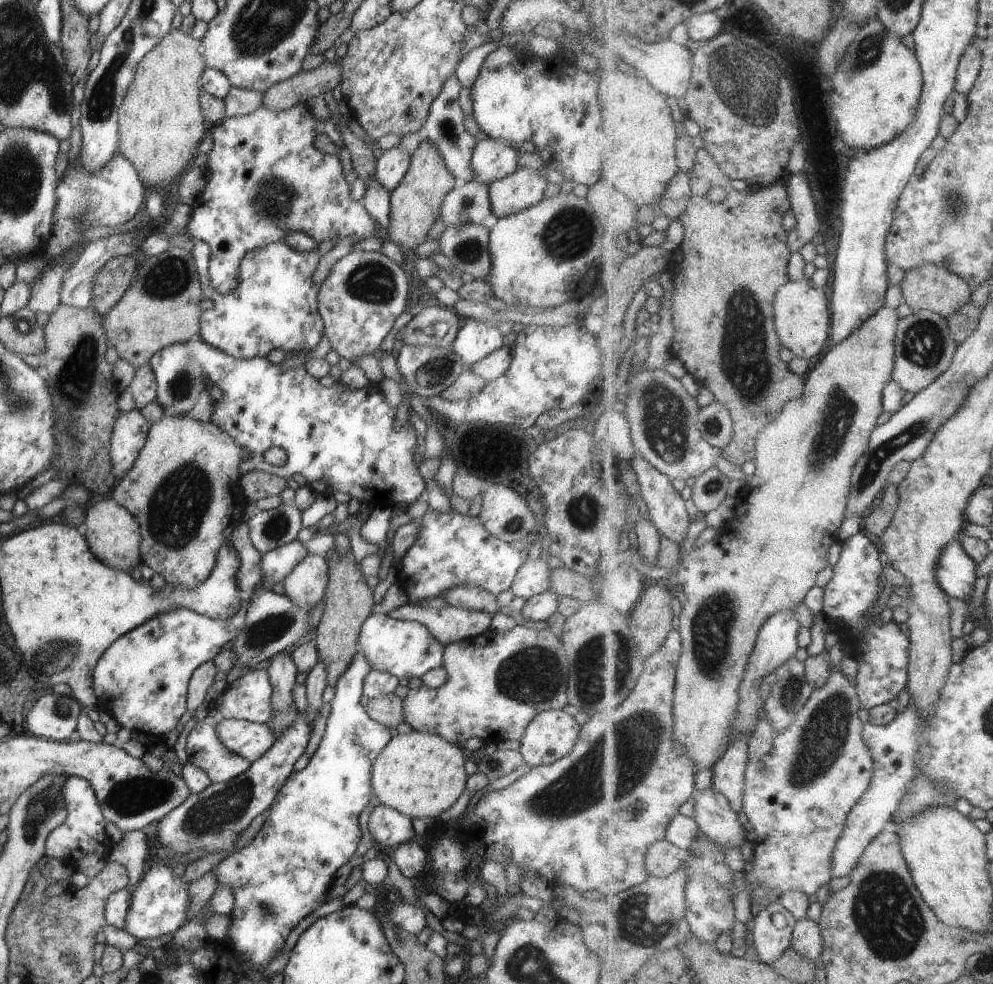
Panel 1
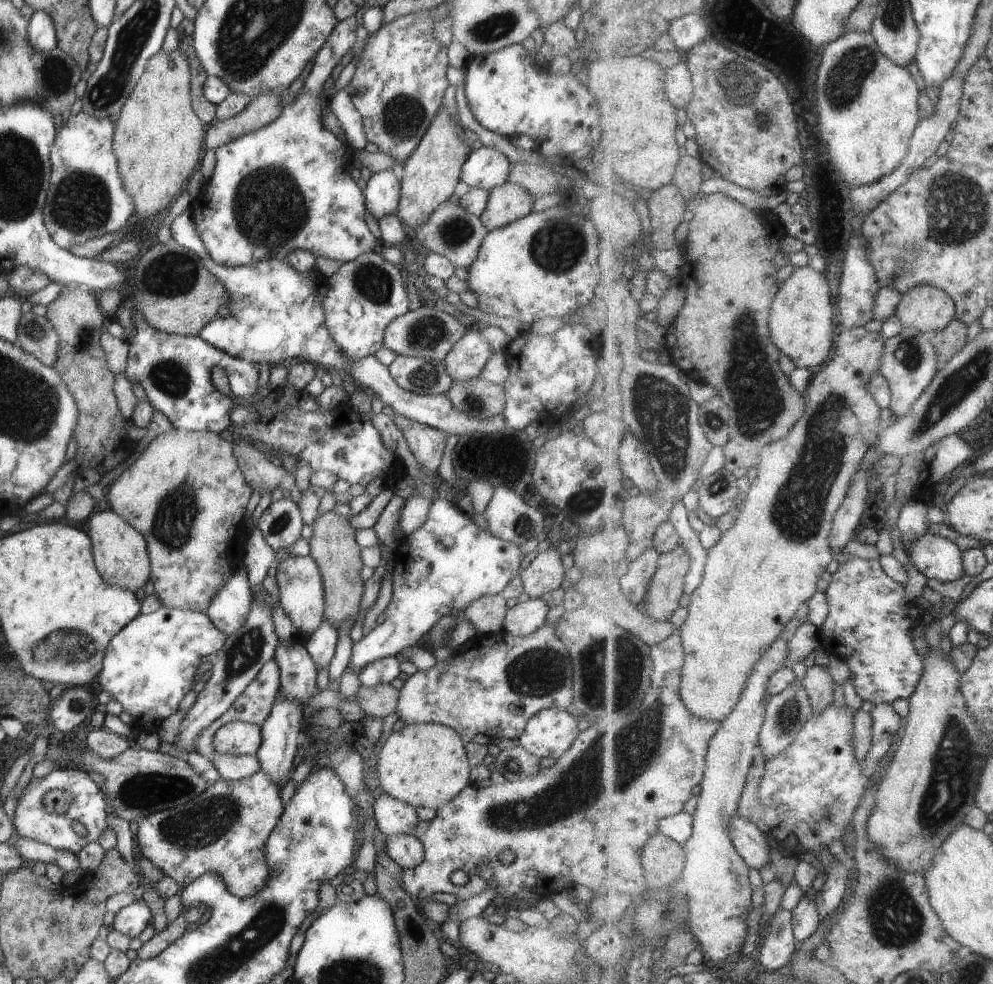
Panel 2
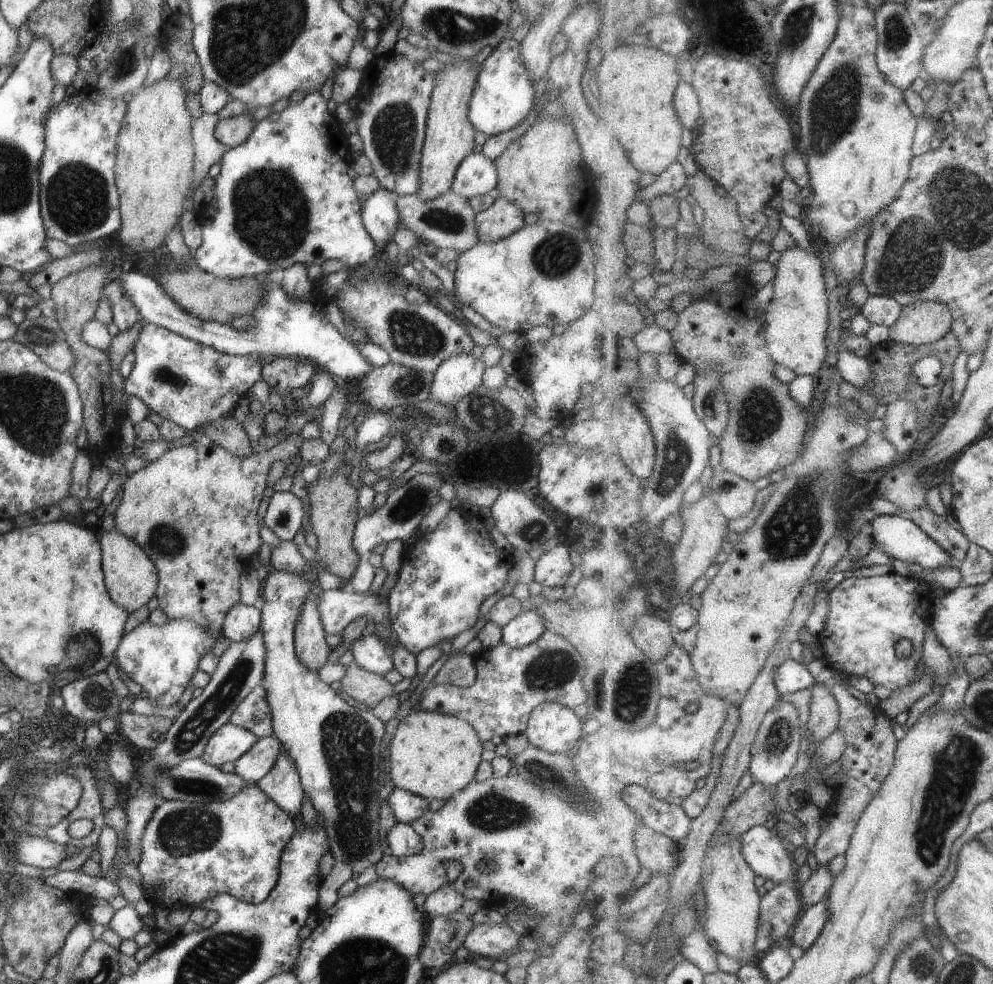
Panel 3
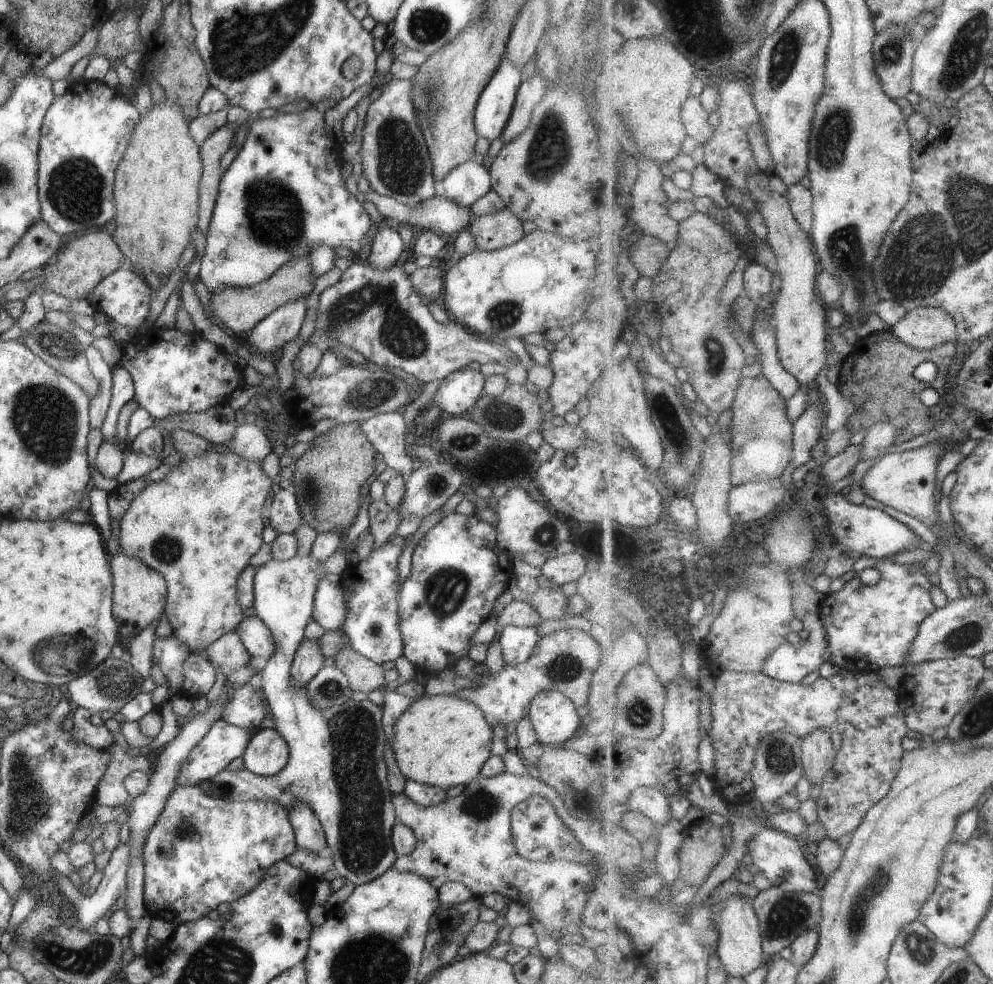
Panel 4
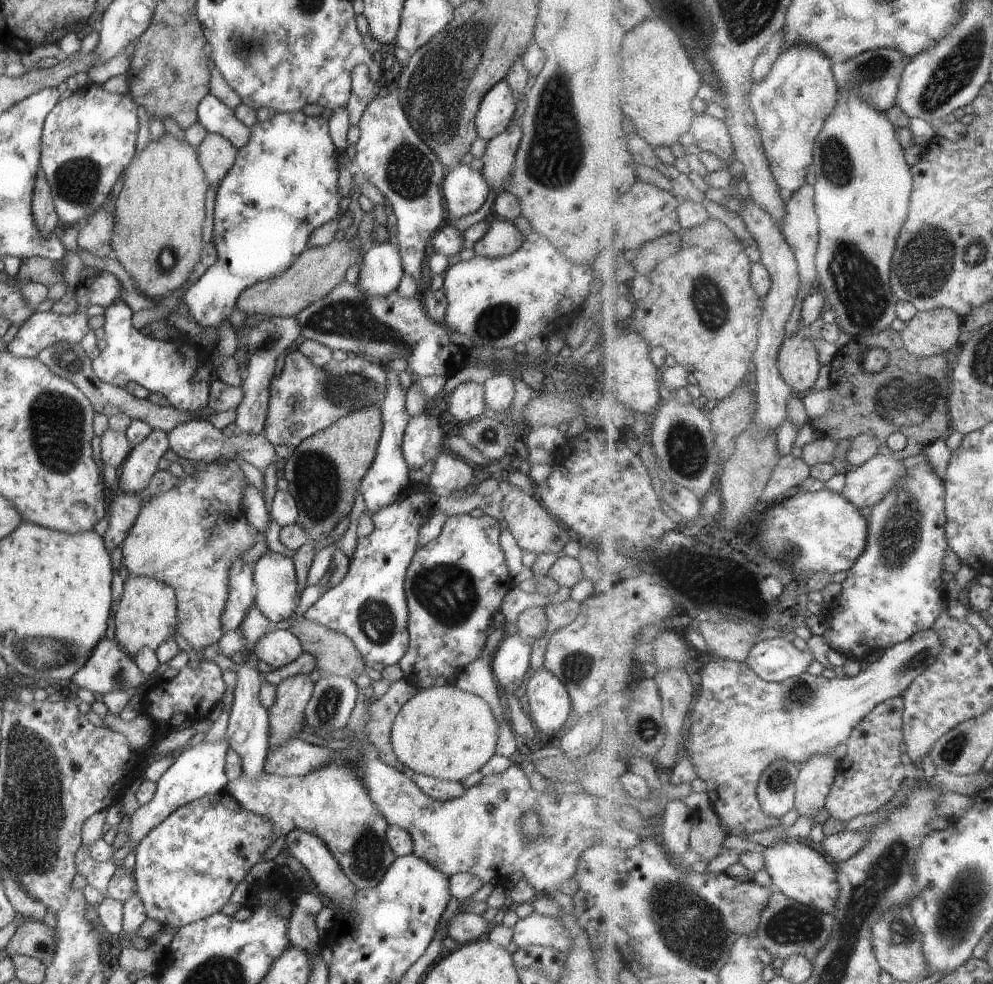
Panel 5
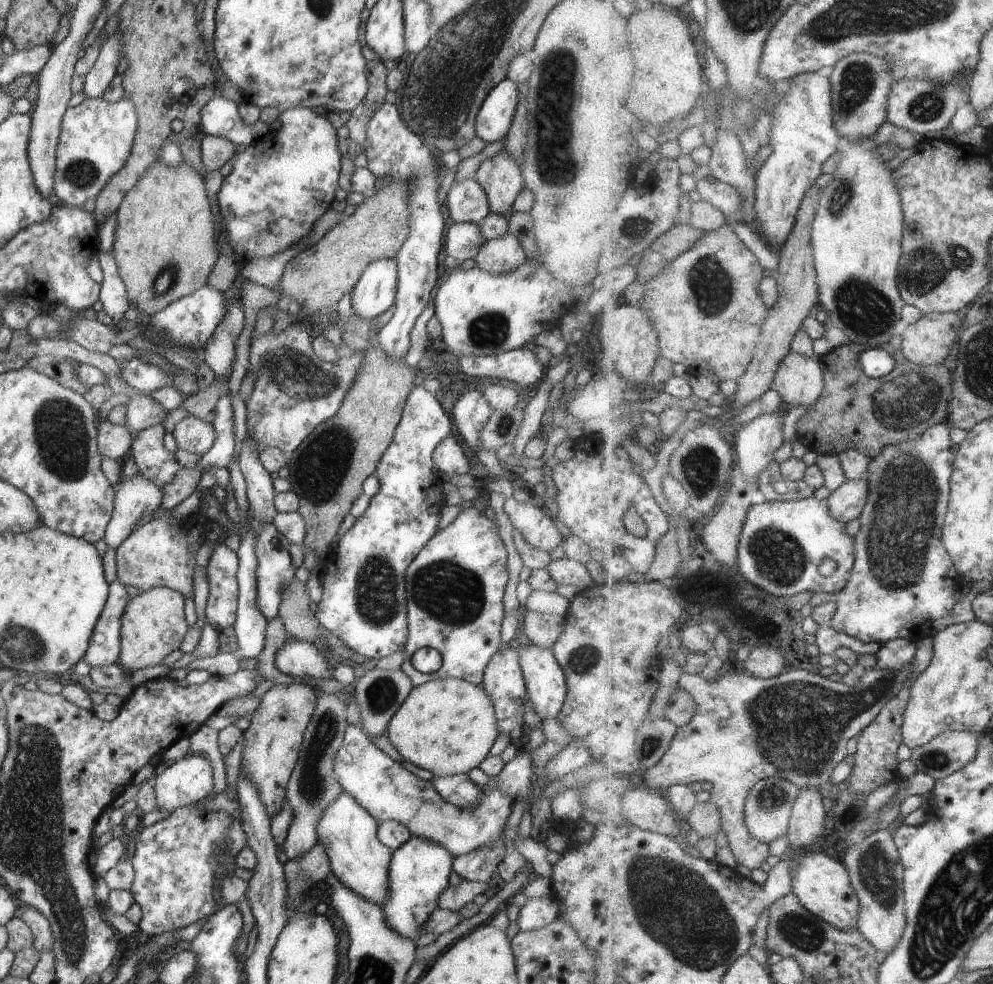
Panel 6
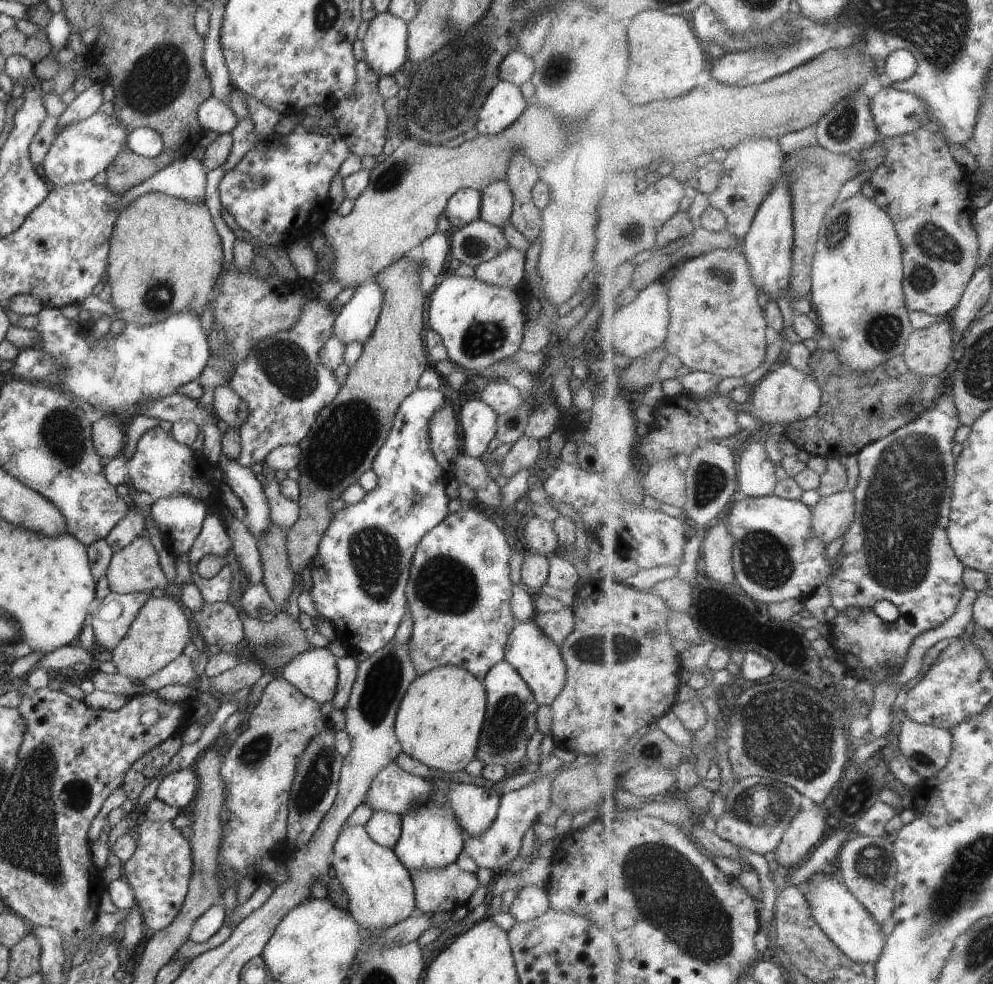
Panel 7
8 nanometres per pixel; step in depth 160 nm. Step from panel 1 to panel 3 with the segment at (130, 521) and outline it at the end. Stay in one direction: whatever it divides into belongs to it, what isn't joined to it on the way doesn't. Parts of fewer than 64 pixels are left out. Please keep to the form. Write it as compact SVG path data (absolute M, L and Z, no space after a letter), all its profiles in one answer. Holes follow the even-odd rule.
M97 530L97 538L101 549L101 566L104 574L104 585L109 598L129 614L135 612L156 594L158 574L145 551L131 539L111 530Z

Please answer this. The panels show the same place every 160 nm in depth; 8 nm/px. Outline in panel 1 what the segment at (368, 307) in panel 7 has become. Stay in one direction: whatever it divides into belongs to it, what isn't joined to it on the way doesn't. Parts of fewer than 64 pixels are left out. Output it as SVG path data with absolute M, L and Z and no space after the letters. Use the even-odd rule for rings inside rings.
M400 146L383 152L374 166L376 181L390 193L403 178L410 163L410 156L400 150Z

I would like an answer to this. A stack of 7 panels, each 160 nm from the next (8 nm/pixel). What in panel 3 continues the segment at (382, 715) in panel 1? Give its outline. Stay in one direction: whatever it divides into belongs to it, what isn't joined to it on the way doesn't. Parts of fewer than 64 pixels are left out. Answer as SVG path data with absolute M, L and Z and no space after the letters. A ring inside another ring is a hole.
M355 662L344 666L343 676L336 685L349 698L371 708L393 692L392 685L383 675L365 670Z

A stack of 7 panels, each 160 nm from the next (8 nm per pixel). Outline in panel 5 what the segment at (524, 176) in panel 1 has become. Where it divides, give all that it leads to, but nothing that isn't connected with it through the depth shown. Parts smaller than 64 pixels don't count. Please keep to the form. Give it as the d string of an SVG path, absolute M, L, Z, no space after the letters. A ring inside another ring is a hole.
M493 216L489 224L486 234L471 246L475 255L499 258L519 248L523 236L511 220Z

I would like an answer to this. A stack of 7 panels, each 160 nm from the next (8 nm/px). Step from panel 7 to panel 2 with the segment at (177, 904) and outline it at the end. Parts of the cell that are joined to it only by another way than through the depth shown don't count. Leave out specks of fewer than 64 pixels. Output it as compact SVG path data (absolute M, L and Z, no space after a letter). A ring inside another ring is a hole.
M260 770L240 781L217 781L185 804L151 813L137 822L135 850L180 887L187 886L207 871L213 871L222 880L227 892L237 898L251 898L267 880L268 866L263 847L283 807L279 801L279 788Z

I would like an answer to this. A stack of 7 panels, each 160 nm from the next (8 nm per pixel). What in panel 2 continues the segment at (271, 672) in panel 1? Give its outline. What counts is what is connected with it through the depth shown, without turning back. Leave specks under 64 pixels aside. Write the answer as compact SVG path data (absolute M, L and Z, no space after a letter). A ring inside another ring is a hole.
M279 690L274 696L271 712L260 726L261 742L257 749L256 757L260 764L260 771L270 779L277 788L283 786L289 780L289 774L293 769L293 758L297 754L297 747L301 743L300 722L303 720L301 707L296 701L284 697Z

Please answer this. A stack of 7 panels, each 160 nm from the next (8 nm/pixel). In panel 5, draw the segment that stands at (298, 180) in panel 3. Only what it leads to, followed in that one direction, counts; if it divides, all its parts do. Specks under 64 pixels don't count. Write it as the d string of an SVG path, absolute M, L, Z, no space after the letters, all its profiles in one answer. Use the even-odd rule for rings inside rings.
M301 111L287 112L287 113L275 113L272 118L265 121L256 121L248 127L249 140L245 146L236 150L235 159L231 167L225 172L225 176L219 182L217 191L215 192L215 204L213 208L214 224L212 232L212 242L217 251L217 260L211 264L198 280L196 280L186 292L183 294L182 302L187 306L187 312L190 319L205 329L215 330L219 327L219 324L223 318L228 318L231 308L235 305L235 300L239 292L245 290L249 286L256 284L257 282L268 280L270 277L275 276L287 269L289 265L295 260L297 256L303 250L306 249L306 243L313 230L327 224L329 220L335 219L337 215L341 218L348 210L345 210L343 214L339 212L339 202L341 197L337 194L337 179L338 179L338 164L337 164L337 150L333 146L333 142L329 139L327 134L327 121L319 116L305 116Z

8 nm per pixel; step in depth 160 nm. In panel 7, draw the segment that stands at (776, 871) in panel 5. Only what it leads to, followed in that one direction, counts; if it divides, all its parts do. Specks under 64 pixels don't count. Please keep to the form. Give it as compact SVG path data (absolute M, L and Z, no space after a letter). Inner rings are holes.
M837 870L831 874L817 874L806 887L805 896L815 920L819 926L831 937L839 948L849 955L851 960L858 963L871 963L876 966L886 947L887 937L882 931L882 926L863 903L842 882Z

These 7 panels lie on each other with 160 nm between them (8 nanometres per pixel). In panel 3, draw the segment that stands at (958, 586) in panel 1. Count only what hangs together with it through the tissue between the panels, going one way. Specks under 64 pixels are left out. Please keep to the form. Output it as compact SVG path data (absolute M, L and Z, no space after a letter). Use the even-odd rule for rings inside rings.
M876 515L866 528L874 542L877 550L886 555L898 558L902 561L917 562L926 570L933 570L947 565L955 565L953 557L933 540L918 524L901 515Z

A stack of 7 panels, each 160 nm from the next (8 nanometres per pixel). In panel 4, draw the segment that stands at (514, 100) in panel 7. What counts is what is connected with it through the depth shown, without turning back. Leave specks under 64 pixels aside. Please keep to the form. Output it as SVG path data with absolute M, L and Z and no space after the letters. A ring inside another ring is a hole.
M502 56L493 76L479 93L474 108L473 124L477 136L489 142L500 136L514 103L519 77L520 70Z

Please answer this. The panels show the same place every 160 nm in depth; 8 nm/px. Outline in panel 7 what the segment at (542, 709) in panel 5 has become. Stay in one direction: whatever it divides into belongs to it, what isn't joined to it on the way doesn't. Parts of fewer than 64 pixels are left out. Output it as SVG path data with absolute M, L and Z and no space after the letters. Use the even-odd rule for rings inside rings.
M532 618L514 623L506 638L502 660L513 666L517 674L527 683L538 705L550 705L564 687L566 666L561 658L558 645L544 636Z

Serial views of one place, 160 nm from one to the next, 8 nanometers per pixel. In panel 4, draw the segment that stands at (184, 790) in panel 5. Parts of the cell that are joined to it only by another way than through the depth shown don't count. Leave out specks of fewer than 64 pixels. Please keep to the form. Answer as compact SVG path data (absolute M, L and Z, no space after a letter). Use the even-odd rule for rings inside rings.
M217 719L185 755L185 760L179 767L174 788L195 787L200 782L215 776L225 769L231 760L243 754L248 740L248 732L245 729L233 726L223 719ZM127 841L119 844L111 851L110 858L106 866L101 870L102 877L99 880L97 888L89 895L80 894L76 887L72 885L70 880L64 877L63 874L57 873L56 870L51 872L51 878L53 883L59 885L58 891L68 898L69 904L73 904L76 907L77 924L81 931L88 931L88 928L96 923L96 920L103 917L103 914L108 908L122 896L124 898L124 892L126 889L126 870L129 862L129 849L130 844Z

